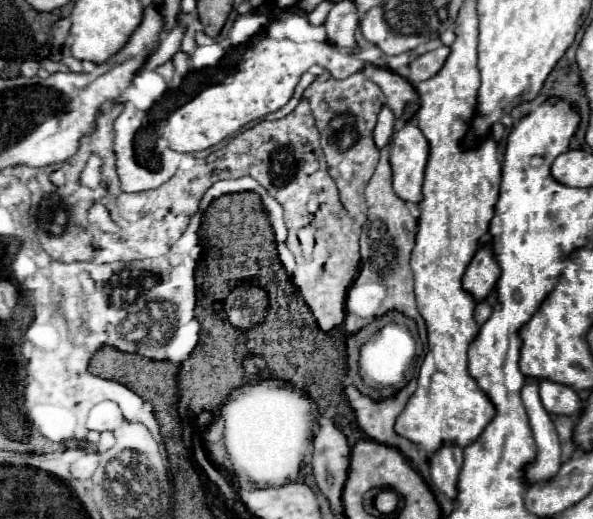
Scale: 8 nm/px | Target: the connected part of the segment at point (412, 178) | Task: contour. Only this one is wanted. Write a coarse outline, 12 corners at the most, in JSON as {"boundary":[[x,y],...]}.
{"boundary":[[414,123],[390,137],[392,185],[420,203],[428,141]]}

